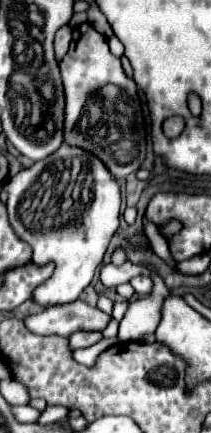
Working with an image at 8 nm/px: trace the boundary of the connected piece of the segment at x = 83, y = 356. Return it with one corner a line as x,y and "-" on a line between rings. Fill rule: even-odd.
103,337
103,339
97,341
95,345
91,345
91,347
83,347
83,349
75,349
73,353
75,353
75,359
77,359
79,363
83,365
95,365
99,353
105,351
105,347
111,347
111,345
115,345
115,343
119,343
117,337
109,337
109,339

